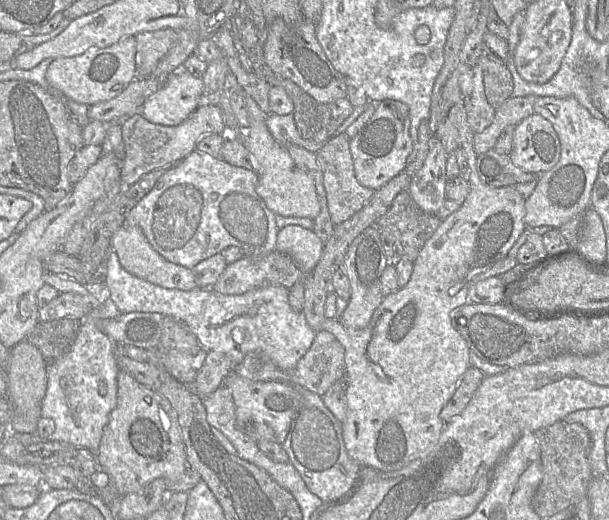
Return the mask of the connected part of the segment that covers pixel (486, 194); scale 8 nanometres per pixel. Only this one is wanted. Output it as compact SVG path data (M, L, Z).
M456 104L450 109L450 121L458 130L460 137L459 148L464 151L468 163L467 180L470 185L470 192L466 200L460 206L458 211L452 213L446 219L441 221L438 229L426 242L418 257L413 262L412 275L407 285L398 289L397 292L383 298L381 304L374 311L370 322L365 328L357 332L348 331L345 327L343 327L338 319L325 318L321 324L321 330L325 330L334 335L334 337L342 344L345 351L345 373L343 379L345 380L347 415L345 421L342 423L342 435L347 453L360 466L370 466L383 472L391 472L402 468L416 457L430 450L438 442L442 429L445 425L445 423L440 419L440 412L453 396L462 375L465 373L467 368L469 368L470 349L460 333L452 326L451 313L455 309L467 304L467 294L470 286L472 285L472 279L488 270L498 260L505 258L515 242L526 229L526 224L524 221L526 199L516 190L516 188L513 186L500 188L489 187L479 178L476 170L476 159L478 155L473 149L474 133L468 124L467 113L462 104Z

